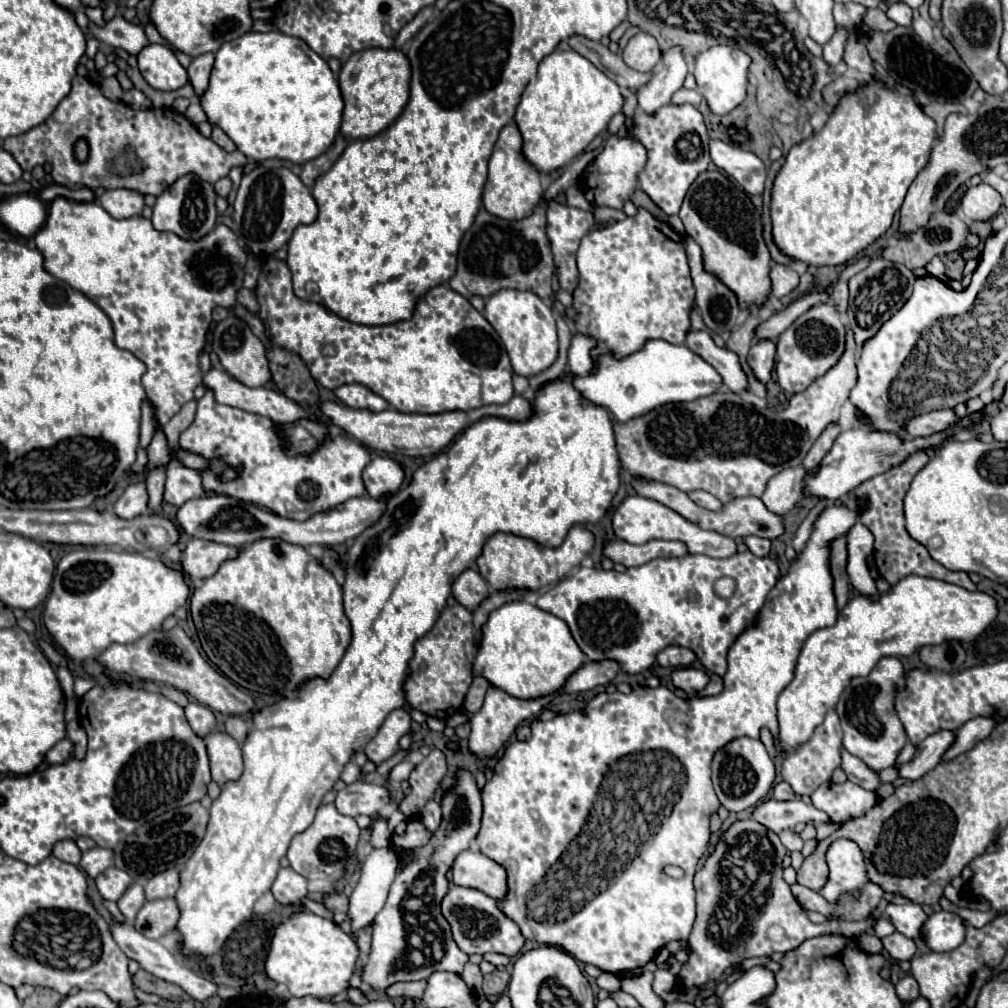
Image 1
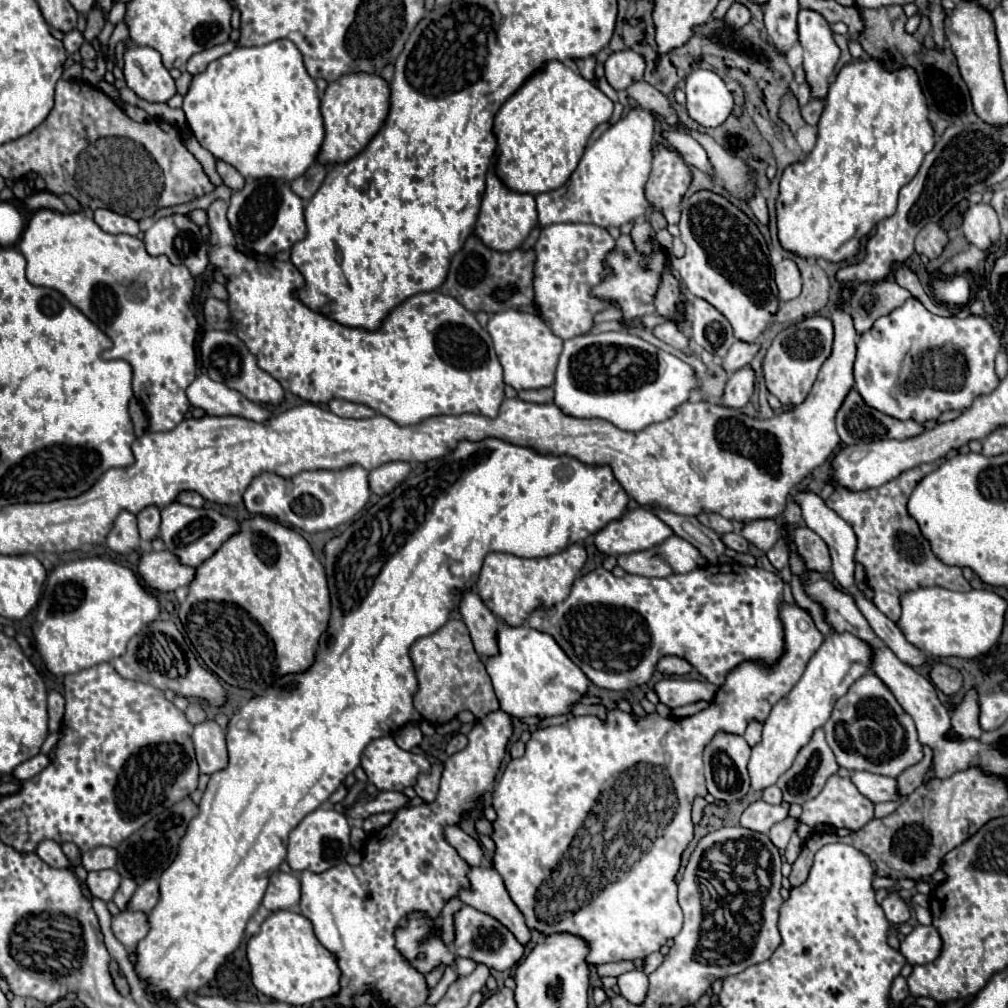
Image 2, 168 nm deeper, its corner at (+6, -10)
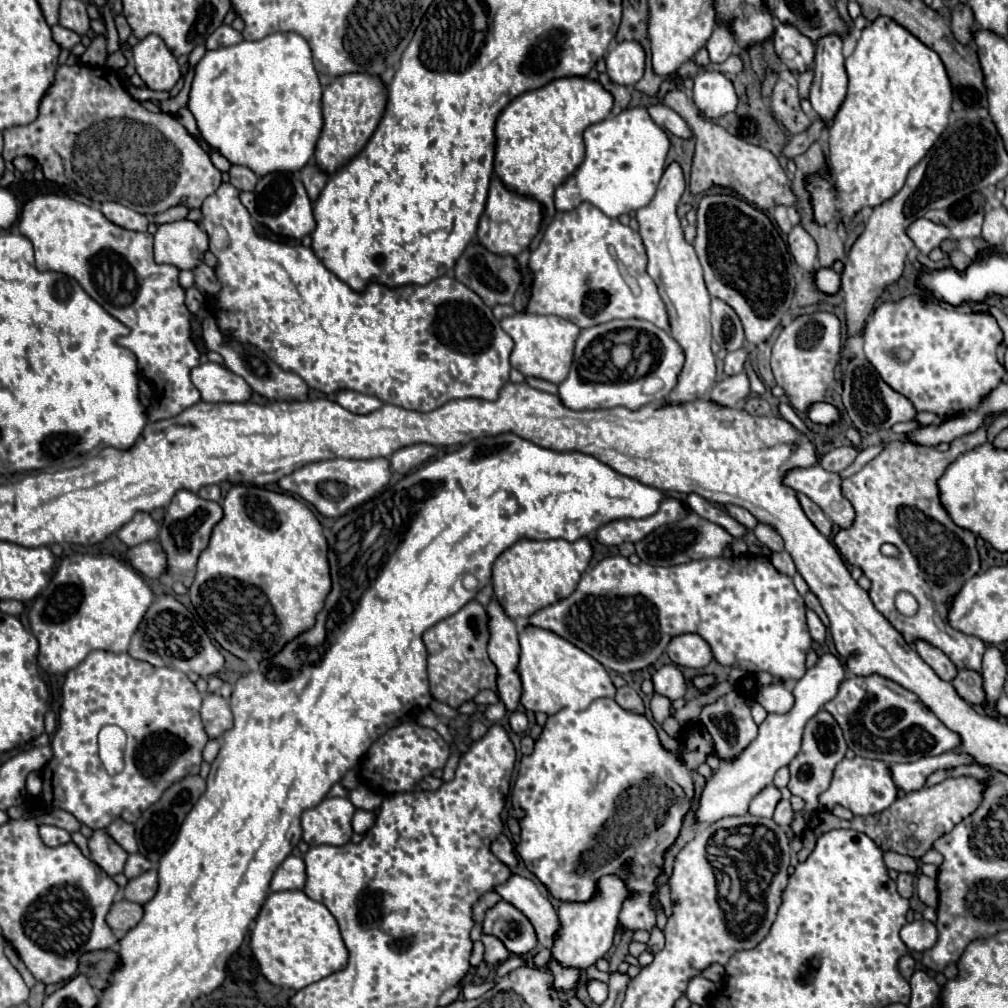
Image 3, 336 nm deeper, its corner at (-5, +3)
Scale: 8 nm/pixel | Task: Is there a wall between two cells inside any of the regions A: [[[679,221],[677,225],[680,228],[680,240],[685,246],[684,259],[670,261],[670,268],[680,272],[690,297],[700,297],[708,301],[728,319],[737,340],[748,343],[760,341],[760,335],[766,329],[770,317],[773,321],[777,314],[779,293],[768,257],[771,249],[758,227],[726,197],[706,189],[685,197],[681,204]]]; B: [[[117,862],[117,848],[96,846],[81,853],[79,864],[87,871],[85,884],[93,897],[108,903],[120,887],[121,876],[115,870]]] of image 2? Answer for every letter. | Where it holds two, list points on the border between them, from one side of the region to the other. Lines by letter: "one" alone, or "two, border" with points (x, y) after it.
A: one
B: two, border (114, 869), (104, 868), (87, 873)

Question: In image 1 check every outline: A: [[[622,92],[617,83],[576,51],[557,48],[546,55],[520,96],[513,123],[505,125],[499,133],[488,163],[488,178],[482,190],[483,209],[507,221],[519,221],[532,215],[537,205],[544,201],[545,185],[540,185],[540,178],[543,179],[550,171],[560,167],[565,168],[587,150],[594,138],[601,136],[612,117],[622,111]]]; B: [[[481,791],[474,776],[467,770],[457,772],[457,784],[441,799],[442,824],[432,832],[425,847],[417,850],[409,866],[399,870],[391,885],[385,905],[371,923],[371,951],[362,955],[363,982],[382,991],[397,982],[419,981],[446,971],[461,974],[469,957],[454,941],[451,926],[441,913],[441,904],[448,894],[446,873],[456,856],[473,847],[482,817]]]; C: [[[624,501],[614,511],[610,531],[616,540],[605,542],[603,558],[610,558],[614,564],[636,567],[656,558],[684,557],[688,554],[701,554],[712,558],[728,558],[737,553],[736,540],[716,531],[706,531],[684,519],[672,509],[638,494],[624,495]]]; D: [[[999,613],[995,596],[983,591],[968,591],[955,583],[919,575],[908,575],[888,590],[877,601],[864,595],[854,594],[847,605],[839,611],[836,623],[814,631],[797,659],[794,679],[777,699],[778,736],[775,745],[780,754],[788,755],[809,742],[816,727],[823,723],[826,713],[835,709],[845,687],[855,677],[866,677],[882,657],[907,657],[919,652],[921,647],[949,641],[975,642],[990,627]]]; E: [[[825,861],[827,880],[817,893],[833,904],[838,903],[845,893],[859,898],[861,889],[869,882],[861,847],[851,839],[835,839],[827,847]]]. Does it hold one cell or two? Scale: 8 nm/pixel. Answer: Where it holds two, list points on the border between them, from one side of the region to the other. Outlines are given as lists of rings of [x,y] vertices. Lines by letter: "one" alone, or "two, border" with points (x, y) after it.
A: two, border (514, 121), (521, 136), (521, 154), (543, 175)
B: one
C: two, border (617, 539), (620, 538), (635, 544), (642, 544), (651, 539), (681, 540), (689, 553)
D: one
E: one

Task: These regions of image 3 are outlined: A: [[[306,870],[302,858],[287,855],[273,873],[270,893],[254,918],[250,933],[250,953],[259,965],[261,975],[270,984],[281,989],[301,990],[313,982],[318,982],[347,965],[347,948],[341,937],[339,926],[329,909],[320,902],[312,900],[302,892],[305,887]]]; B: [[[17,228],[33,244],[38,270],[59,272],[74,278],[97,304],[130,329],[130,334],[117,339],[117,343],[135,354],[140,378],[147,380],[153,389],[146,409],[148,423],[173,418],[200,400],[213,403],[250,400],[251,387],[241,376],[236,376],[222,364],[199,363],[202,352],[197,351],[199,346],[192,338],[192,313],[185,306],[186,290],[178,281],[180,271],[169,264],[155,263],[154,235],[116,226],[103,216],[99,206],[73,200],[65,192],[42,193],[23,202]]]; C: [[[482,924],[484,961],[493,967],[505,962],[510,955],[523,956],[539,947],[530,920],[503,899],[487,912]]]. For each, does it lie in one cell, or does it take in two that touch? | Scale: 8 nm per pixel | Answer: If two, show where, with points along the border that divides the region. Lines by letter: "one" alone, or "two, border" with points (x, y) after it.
A: two, border (301, 890), (285, 890), (270, 891)
B: two, border (199, 363), (190, 372), (189, 377), (202, 399)
C: two, border (483, 933), (494, 935), (511, 954)

